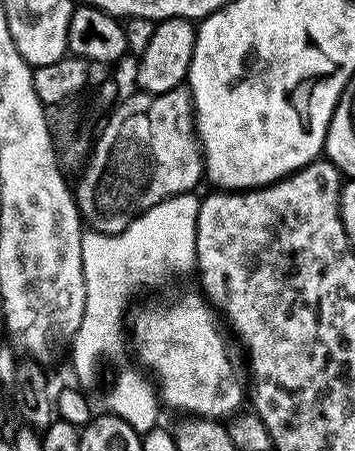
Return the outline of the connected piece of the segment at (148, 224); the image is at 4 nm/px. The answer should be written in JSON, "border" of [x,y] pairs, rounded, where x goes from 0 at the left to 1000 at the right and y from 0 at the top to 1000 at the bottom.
{"border":[[[546,428],[487,432],[383,479],[335,521],[259,510],[234,519],[237,705],[192,787],[228,856],[251,858],[268,845],[276,798],[310,778],[346,774],[344,696],[355,690],[355,661],[397,636],[445,636],[487,610],[549,599],[561,448],[561,435]]]}

